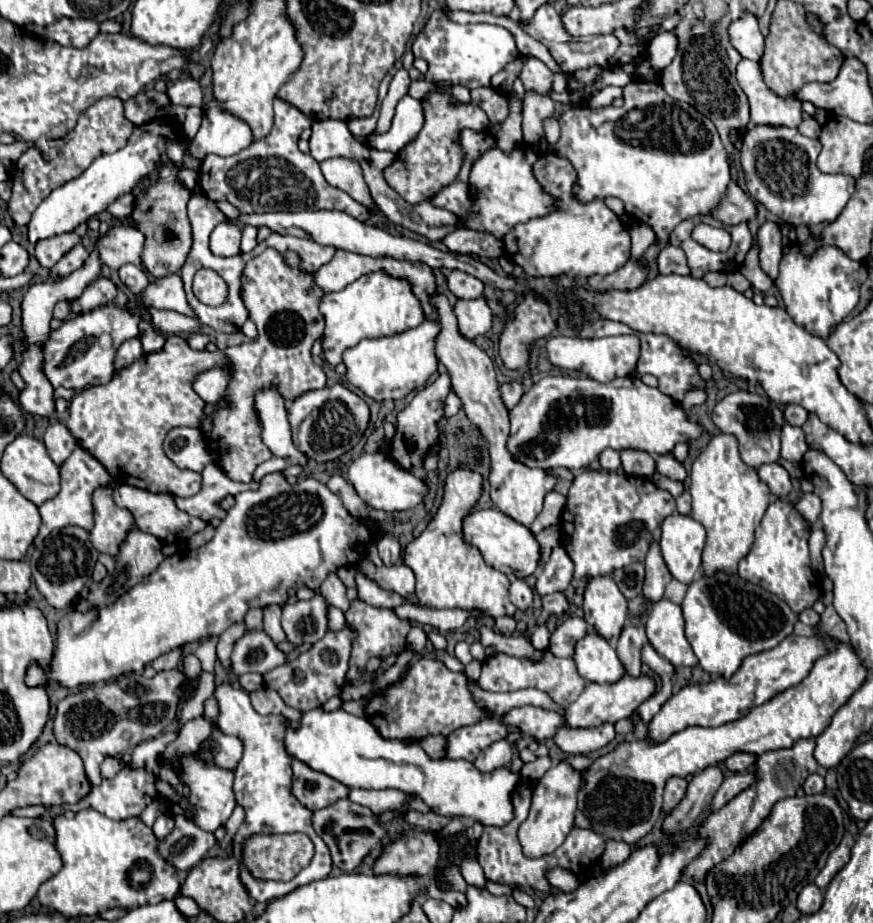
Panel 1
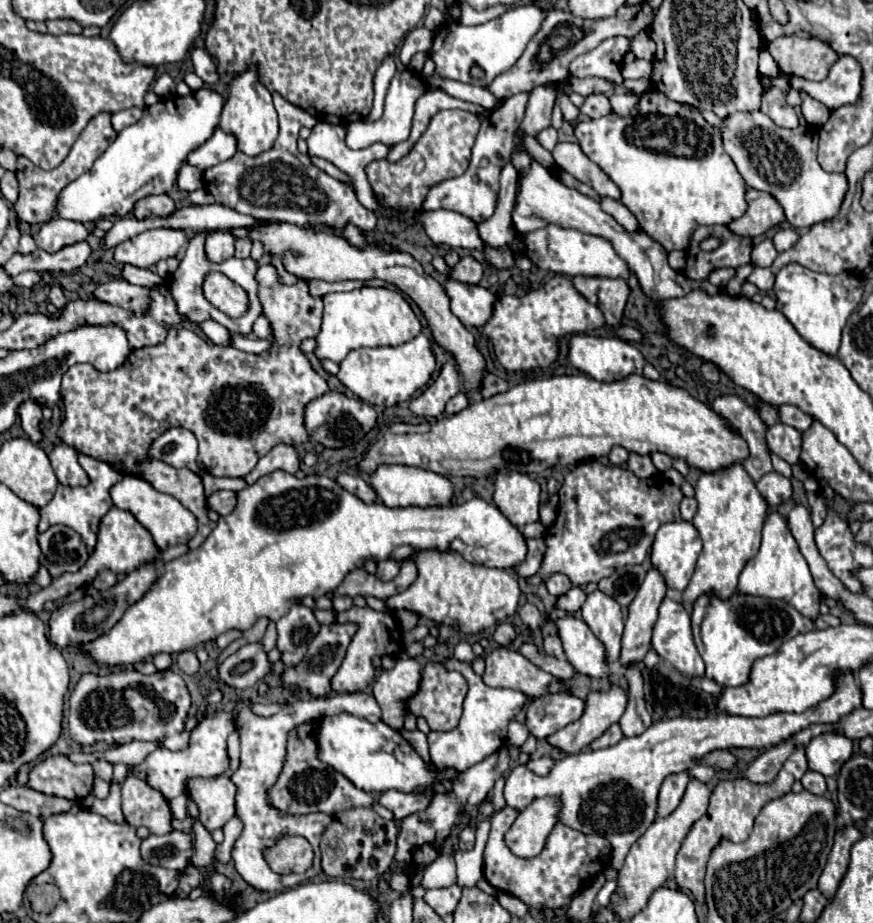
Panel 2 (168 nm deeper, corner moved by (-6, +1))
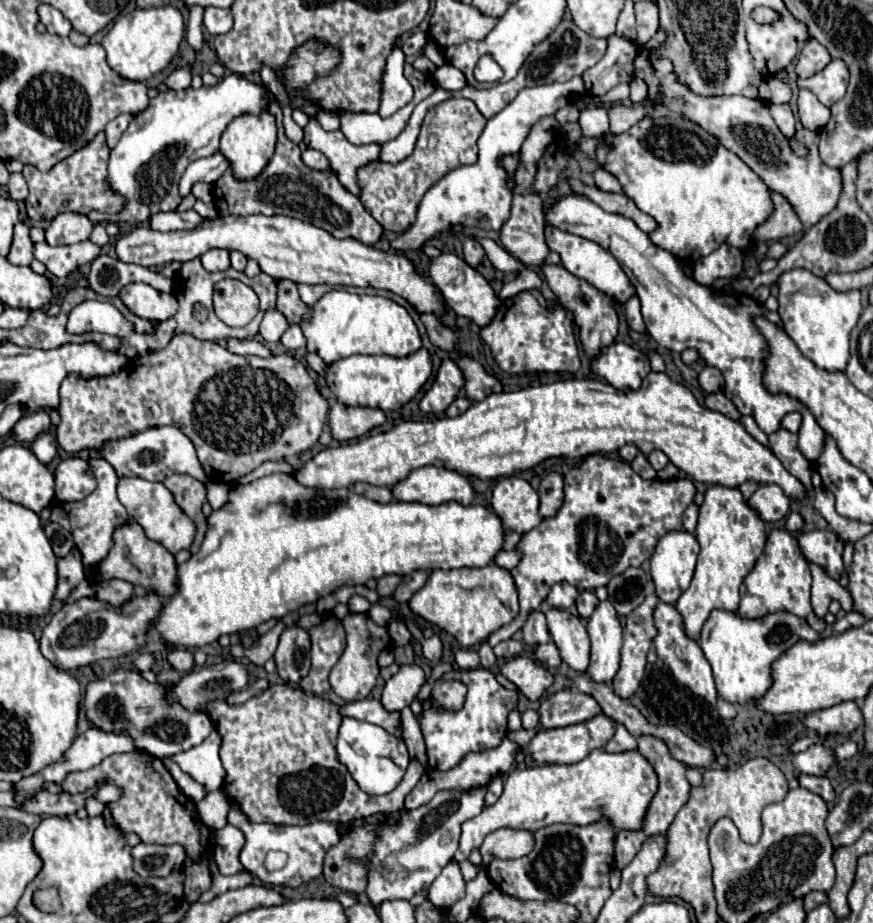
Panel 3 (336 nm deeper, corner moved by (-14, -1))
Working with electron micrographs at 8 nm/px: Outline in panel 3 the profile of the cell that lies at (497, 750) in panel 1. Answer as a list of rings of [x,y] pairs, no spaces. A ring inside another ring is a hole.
[[[488,785],[468,791],[440,791],[430,803],[414,811],[404,809],[400,813],[400,823],[382,825],[370,861],[366,889],[370,901],[380,905],[386,899],[412,899],[420,889],[430,885],[440,875],[444,865],[452,861],[460,841],[460,825],[484,809],[486,791]]]

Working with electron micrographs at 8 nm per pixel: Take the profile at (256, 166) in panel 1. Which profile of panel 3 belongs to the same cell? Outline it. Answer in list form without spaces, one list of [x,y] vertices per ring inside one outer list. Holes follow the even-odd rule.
[[[270,97],[268,109],[276,117],[278,125],[276,153],[264,167],[264,171],[248,181],[236,179],[232,175],[232,169],[226,169],[226,173],[214,183],[214,201],[220,215],[288,215],[304,223],[312,223],[320,229],[326,229],[338,239],[352,237],[364,245],[374,245],[382,235],[382,225],[366,211],[366,207],[356,195],[348,193],[348,189],[340,185],[338,177],[332,171],[314,171],[308,169],[304,161],[300,161],[300,147],[284,135],[284,115],[280,103],[274,97]]]

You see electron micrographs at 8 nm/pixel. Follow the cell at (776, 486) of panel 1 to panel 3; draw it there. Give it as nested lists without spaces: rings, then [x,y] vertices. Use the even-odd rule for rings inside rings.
[[[760,485],[756,493],[748,499],[748,503],[768,523],[784,519],[790,511],[790,499],[778,485]]]

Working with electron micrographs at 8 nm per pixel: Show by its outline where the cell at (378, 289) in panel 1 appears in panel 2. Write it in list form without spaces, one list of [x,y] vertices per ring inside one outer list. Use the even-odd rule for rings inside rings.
[[[362,287],[348,293],[328,293],[322,297],[324,315],[320,333],[316,335],[318,359],[330,359],[340,363],[352,349],[360,347],[396,347],[420,333],[420,321],[416,319],[404,297],[386,287]]]

